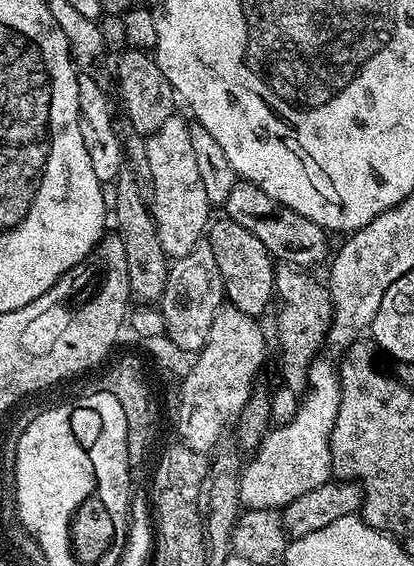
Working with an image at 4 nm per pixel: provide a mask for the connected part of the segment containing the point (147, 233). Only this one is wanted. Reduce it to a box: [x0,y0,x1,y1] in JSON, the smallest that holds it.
[114,167,169,305]

